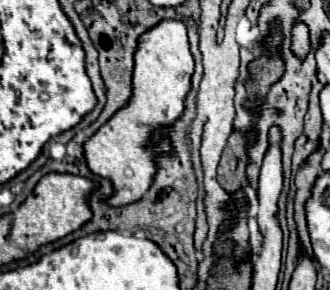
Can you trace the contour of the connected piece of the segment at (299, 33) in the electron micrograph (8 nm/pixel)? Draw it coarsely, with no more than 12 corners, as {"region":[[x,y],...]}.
{"region":[[305,24],[293,28],[293,50],[305,56],[309,50],[309,30]]}

